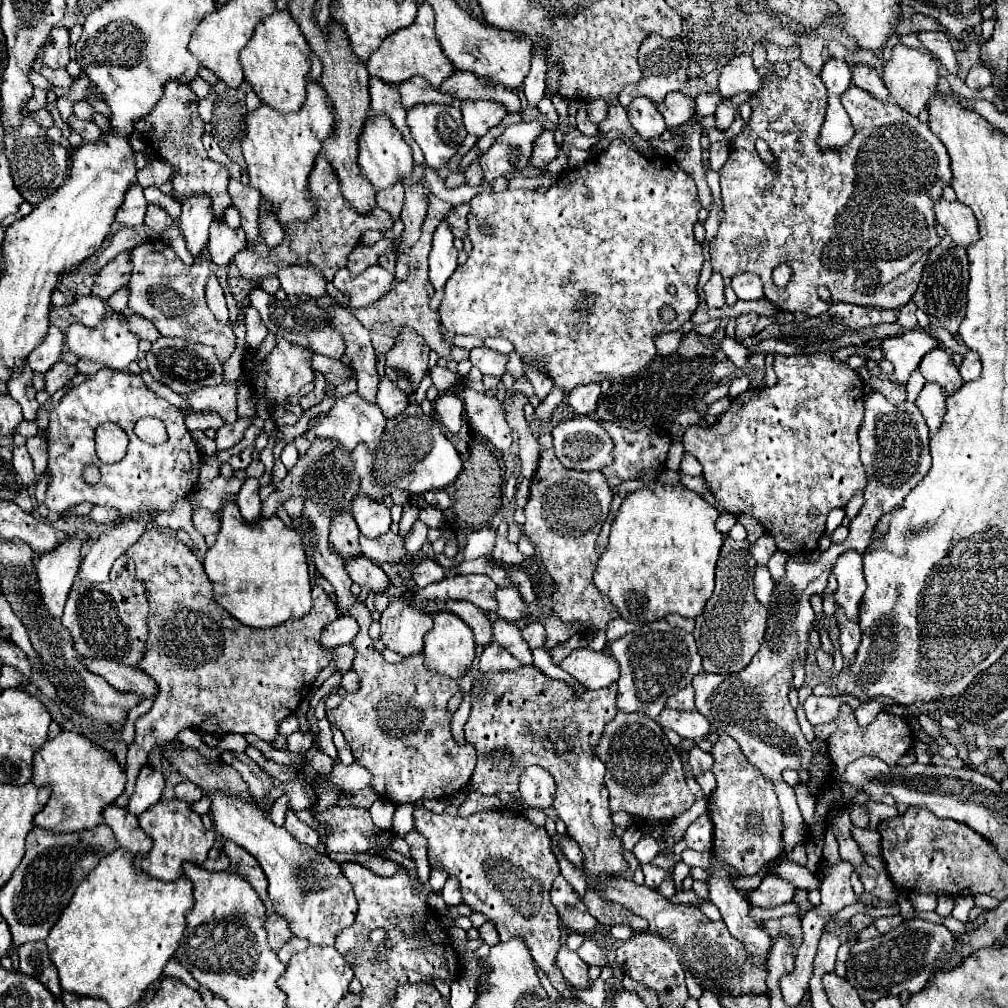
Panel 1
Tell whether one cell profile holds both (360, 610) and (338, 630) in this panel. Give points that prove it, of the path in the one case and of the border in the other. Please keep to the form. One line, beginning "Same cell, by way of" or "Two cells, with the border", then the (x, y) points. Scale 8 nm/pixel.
Two cells, with the border (348, 613), (352, 615), (352, 617), (354, 617), (354, 619), (356, 619), (356, 621), (360, 625), (360, 631), (354, 638), (354, 641), (352, 643)

